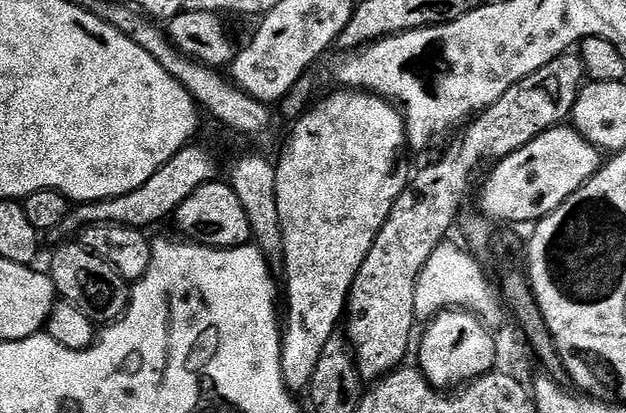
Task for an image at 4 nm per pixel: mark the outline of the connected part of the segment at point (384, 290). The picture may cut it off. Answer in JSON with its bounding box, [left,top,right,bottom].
[346,53,586,381]

